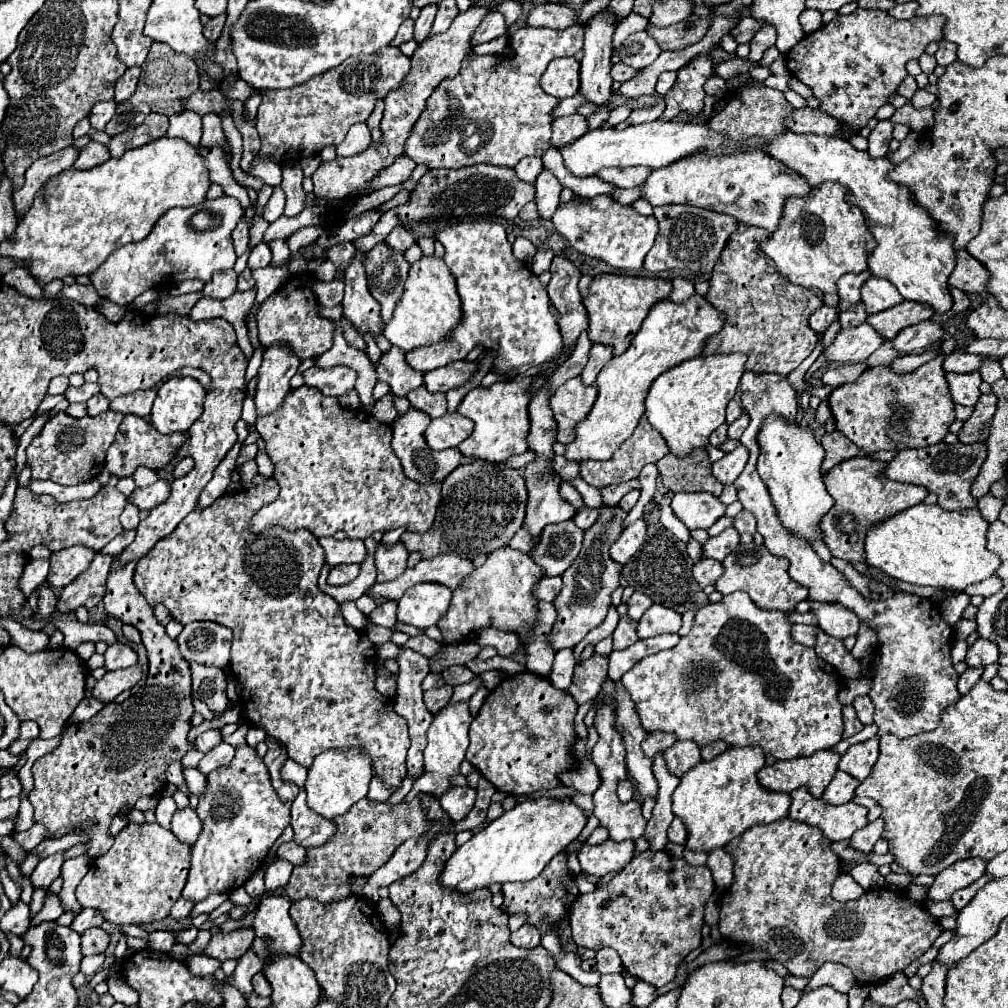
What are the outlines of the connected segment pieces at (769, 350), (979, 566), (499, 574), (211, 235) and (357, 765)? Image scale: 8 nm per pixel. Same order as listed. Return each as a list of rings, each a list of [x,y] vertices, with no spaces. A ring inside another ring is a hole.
[[[738,224],[730,236],[710,278],[706,300],[722,314],[724,324],[718,334],[708,338],[702,356],[710,354],[746,354],[746,368],[788,376],[816,348],[818,334],[808,326],[808,318],[822,306],[822,292],[816,288],[794,286],[782,278],[764,254],[762,244],[768,232],[756,226]]]
[[[918,504],[868,530],[866,564],[902,582],[962,592],[970,584],[988,580],[1000,568],[1000,558],[986,550],[988,526],[978,508],[950,512],[938,504]]]
[[[510,546],[494,550],[480,568],[476,568],[460,582],[460,586],[454,590],[454,598],[446,616],[438,620],[444,644],[460,644],[468,640],[472,632],[482,628],[514,632],[522,640],[532,638],[532,630],[538,618],[538,600],[534,598],[532,590],[542,576],[544,570],[532,562],[530,554]]]
[[[222,196],[222,198],[216,198],[216,200],[206,200],[200,206],[192,206],[192,208],[172,208],[168,210],[154,226],[152,234],[148,234],[144,240],[140,242],[132,242],[132,244],[126,244],[122,246],[120,250],[116,250],[98,270],[94,270],[90,274],[90,282],[92,286],[96,288],[96,292],[110,300],[110,302],[116,302],[120,306],[126,306],[130,304],[138,294],[142,294],[144,290],[152,288],[152,286],[172,286],[176,282],[182,282],[182,280],[188,280],[188,278],[196,278],[196,280],[202,280],[202,282],[208,282],[212,280],[212,274],[218,272],[218,270],[230,270],[236,262],[236,252],[234,252],[234,246],[232,246],[232,230],[236,228],[236,224],[240,222],[240,218],[244,218],[244,210],[240,206],[240,202],[236,202],[236,198],[228,198],[228,196]],[[198,214],[204,214],[204,222],[202,226],[194,226],[192,224],[192,218],[198,216]]]
[[[360,750],[322,752],[308,770],[308,780],[304,786],[308,794],[306,802],[310,810],[314,810],[316,814],[324,816],[326,820],[334,820],[336,816],[346,814],[352,808],[352,804],[356,804],[360,798],[366,796],[370,778],[372,778],[372,762]]]

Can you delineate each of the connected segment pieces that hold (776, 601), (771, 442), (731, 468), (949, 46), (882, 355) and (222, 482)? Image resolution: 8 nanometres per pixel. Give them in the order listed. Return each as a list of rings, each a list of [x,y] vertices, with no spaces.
[[[754,542],[738,544],[736,550],[730,552],[722,564],[724,564],[724,574],[716,582],[716,590],[722,594],[732,594],[736,590],[742,590],[742,592],[750,594],[750,598],[756,606],[768,608],[768,610],[782,610],[782,612],[794,610],[798,602],[808,598],[808,590],[804,590],[804,586],[800,586],[798,582],[794,582],[788,576],[788,572],[786,572],[788,560],[770,554],[766,546],[756,546]]]
[[[780,416],[766,418],[758,434],[758,444],[760,444],[758,472],[770,490],[770,498],[782,526],[806,542],[814,540],[822,542],[824,536],[820,530],[820,522],[824,514],[828,514],[828,508],[834,506],[832,496],[824,488],[824,478],[820,472],[824,448],[814,440],[810,428],[788,424]]]
[[[740,444],[734,452],[726,454],[722,460],[718,460],[712,466],[712,474],[722,482],[722,484],[734,484],[734,480],[740,476],[740,472],[744,470],[748,460],[748,450],[744,450],[744,446]]]
[[[942,40],[942,42],[940,42],[940,48],[938,48],[938,52],[936,52],[936,62],[946,68],[946,66],[952,64],[954,60],[956,60],[956,46],[954,46],[952,42],[948,42],[948,40]]]
[[[886,342],[884,346],[880,346],[868,360],[866,360],[866,364],[870,366],[870,368],[874,368],[874,366],[892,366],[892,362],[896,360],[896,358],[900,358],[902,354],[898,354],[892,346],[890,346],[890,342]]]
[[[236,442],[236,444],[230,448],[230,452],[226,454],[226,458],[218,464],[218,468],[214,470],[214,478],[208,482],[208,486],[206,486],[206,488],[202,490],[202,494],[200,494],[200,500],[198,500],[198,506],[200,506],[200,508],[210,506],[216,498],[220,498],[220,496],[228,490],[228,486],[230,486],[230,482],[232,482],[232,472],[236,470],[236,458],[238,458],[240,448],[242,448],[242,444]]]

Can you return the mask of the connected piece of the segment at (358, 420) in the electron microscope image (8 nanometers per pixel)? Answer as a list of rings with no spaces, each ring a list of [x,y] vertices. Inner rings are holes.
[[[302,386],[298,390],[292,390],[288,394],[288,398],[284,400],[282,408],[264,416],[264,418],[258,418],[256,422],[256,430],[260,432],[260,436],[264,438],[266,442],[266,454],[270,456],[270,460],[274,462],[276,470],[274,470],[274,478],[278,480],[280,484],[280,494],[274,502],[270,502],[268,506],[262,506],[254,516],[252,516],[252,522],[250,522],[250,530],[252,534],[260,534],[266,526],[284,526],[284,530],[310,530],[316,538],[322,538],[322,536],[334,536],[334,532],[338,530],[344,530],[348,534],[348,538],[368,538],[372,536],[374,532],[390,532],[394,528],[400,528],[404,526],[406,532],[416,532],[416,534],[424,534],[432,528],[432,522],[436,518],[436,510],[438,510],[438,504],[440,504],[440,490],[442,490],[442,482],[436,482],[436,484],[416,484],[412,480],[406,478],[406,474],[402,472],[402,466],[400,466],[400,460],[396,458],[394,450],[390,448],[390,440],[392,440],[392,430],[388,424],[382,424],[378,422],[370,412],[358,408],[358,410],[352,410],[352,408],[344,408],[338,398],[332,398],[332,396],[324,396],[320,390],[316,388],[308,388],[308,386]]]

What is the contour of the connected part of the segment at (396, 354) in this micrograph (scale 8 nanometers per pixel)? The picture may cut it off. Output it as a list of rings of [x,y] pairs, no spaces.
[[[396,346],[384,352],[380,362],[374,368],[378,372],[378,380],[388,382],[392,388],[392,394],[396,396],[406,396],[412,388],[418,388],[424,380],[424,374],[408,366],[406,352]]]

